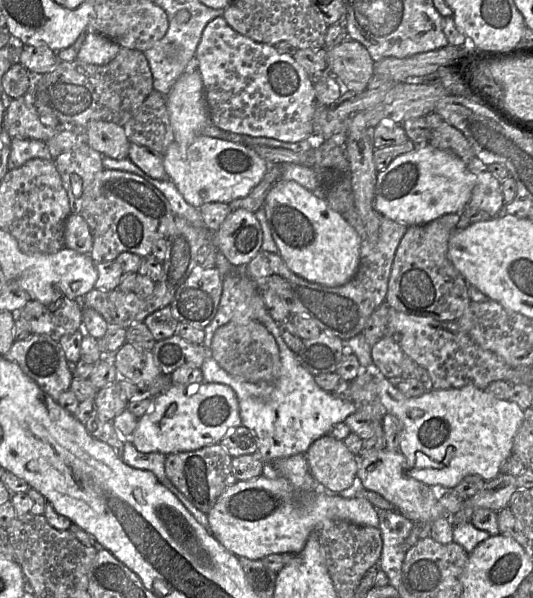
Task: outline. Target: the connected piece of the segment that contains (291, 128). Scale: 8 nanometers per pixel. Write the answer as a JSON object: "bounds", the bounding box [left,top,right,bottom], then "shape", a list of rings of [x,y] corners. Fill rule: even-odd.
{"bounds":[196,16,314,143],"shape":[[[219,16],[205,26],[196,59],[209,119],[215,126],[289,143],[313,136],[314,84],[291,55],[237,33]]]}

